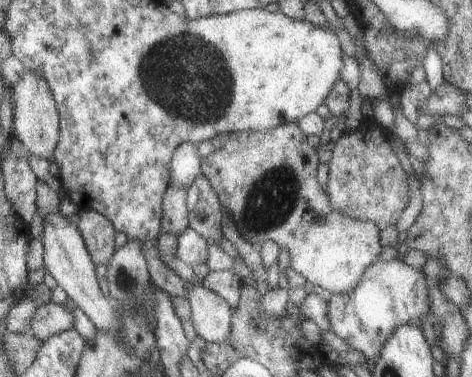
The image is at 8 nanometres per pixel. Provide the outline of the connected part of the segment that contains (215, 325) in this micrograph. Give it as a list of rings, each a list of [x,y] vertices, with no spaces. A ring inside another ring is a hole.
[[[201,285],[191,291],[188,300],[195,329],[201,338],[207,343],[229,339],[234,327],[234,308],[221,295]]]

